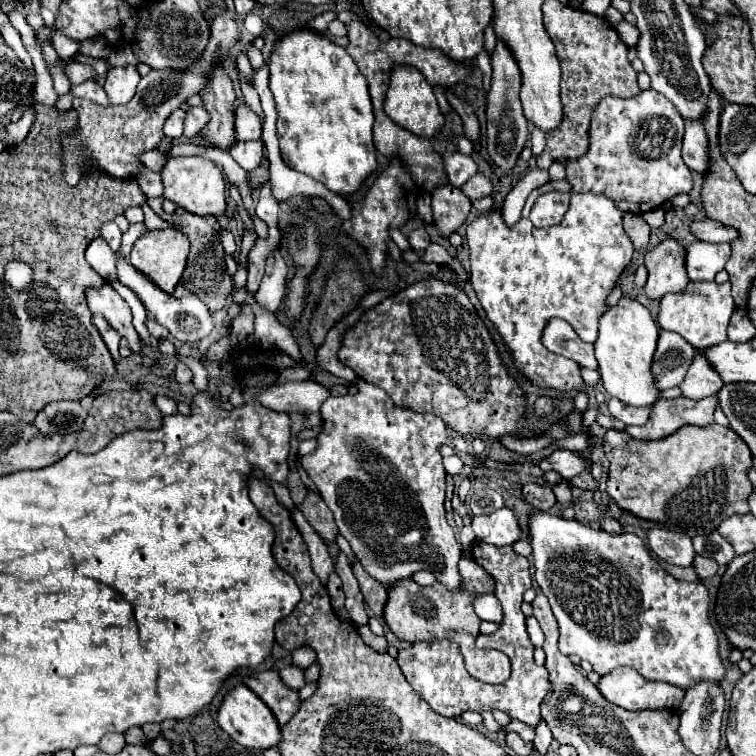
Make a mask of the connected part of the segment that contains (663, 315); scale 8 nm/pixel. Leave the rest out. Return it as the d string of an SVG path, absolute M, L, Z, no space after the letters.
M714 281L688 283L680 293L668 293L660 299L658 323L666 331L680 333L696 349L708 349L728 339L728 321L734 313L734 301L730 295L730 281L718 284Z

